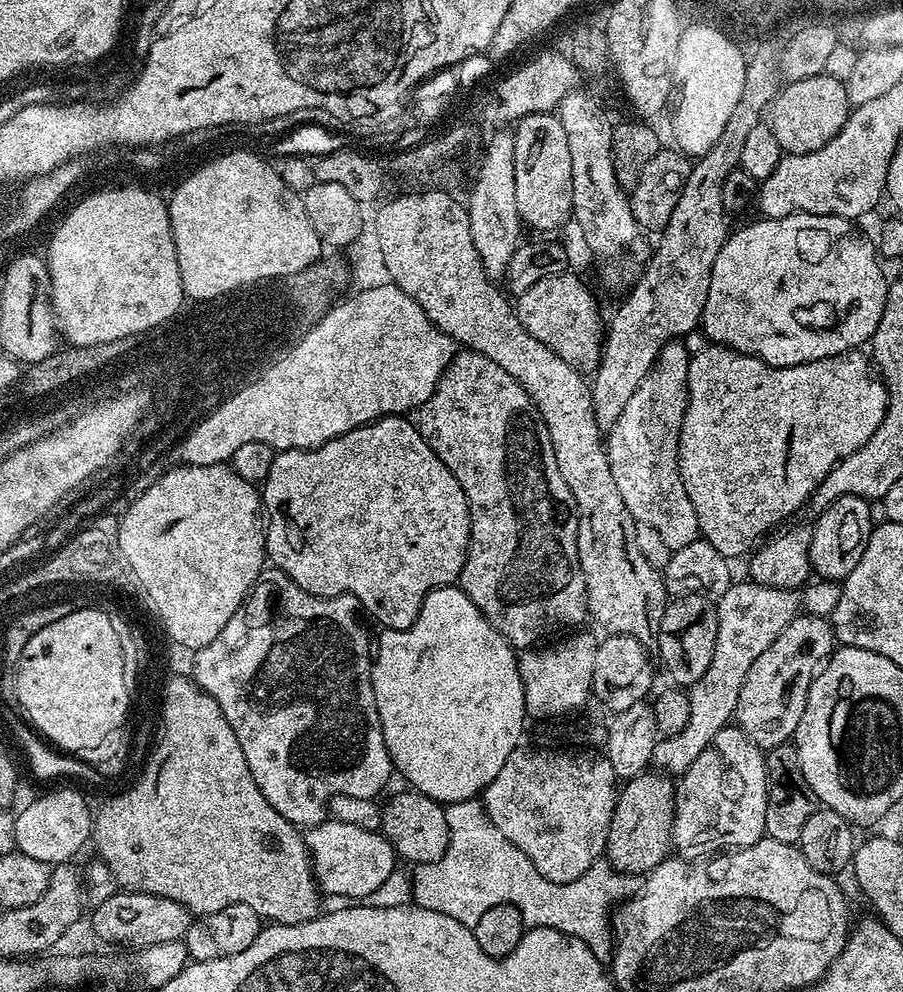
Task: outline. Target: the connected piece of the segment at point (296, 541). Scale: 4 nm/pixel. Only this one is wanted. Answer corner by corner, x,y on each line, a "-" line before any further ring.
403,415
381,416
371,424
363,424
360,428
351,428
337,440
326,442
320,448
290,448
280,450
273,455
270,474
266,474
262,485
262,512
266,517
264,546
266,556
281,568
283,575
306,590
312,596
353,596
357,605
364,608
377,620
381,629
389,632
406,630
418,618
418,610
435,588
446,588
455,585
460,579
460,571
466,562
468,553
468,535
470,534
470,510
466,502
466,494
462,494
462,486
458,486
454,474
441,460
436,457
434,450
420,437
419,427
412,424

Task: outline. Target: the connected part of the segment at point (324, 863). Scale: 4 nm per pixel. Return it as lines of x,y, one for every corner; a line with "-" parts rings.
331,818
311,825
307,831
302,837
310,853
312,877
325,897
345,896
348,902
363,901
364,896
373,894
392,872
397,871
397,854
379,831
371,832

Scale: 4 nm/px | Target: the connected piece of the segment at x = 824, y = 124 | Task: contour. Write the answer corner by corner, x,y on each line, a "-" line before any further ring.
829,74
802,78
800,81
785,83
776,93
770,105
770,127
778,146
784,154
810,154
842,130
848,120
850,105
844,89
843,79
835,80

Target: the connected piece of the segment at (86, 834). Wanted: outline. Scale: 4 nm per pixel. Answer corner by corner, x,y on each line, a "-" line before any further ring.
60,788
57,792
48,792
45,796
40,796
37,800
32,800
20,813
15,813
12,834
15,847
22,854
34,858
38,862
46,862
53,866
57,864
69,863
80,852
80,847
89,843
92,834
92,821
94,819
93,809
88,809
88,804
84,801
84,796
80,792
75,792
72,788

